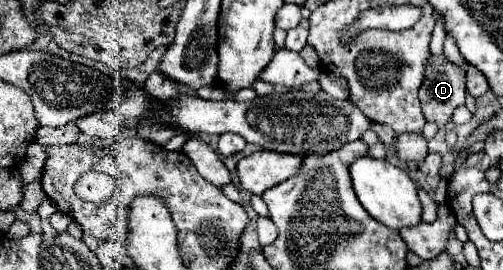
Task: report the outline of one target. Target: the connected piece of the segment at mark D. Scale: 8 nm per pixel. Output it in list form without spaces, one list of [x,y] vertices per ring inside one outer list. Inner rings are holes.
[[[431,55],[425,65],[425,79],[419,89],[419,101],[427,121],[435,121],[439,129],[445,129],[451,123],[451,115],[459,105],[465,105],[465,73],[467,65],[455,65],[445,55]]]

